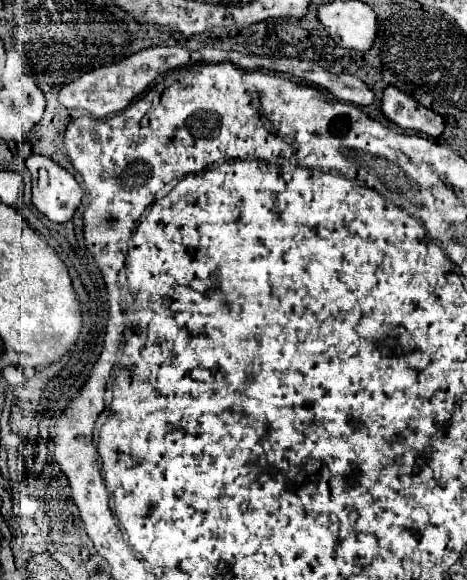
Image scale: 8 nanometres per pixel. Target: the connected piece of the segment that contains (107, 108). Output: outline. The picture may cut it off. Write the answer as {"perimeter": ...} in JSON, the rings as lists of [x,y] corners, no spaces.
{"perimeter":[[[154,48],[154,50],[136,52],[118,64],[96,68],[84,76],[80,76],[78,80],[64,84],[58,92],[58,100],[66,108],[82,108],[96,118],[104,118],[108,114],[122,112],[140,92],[144,92],[154,82],[154,78],[160,72],[166,72],[166,70],[172,70],[178,66],[186,66],[196,60],[198,60],[198,52],[188,52],[184,48]]]}

